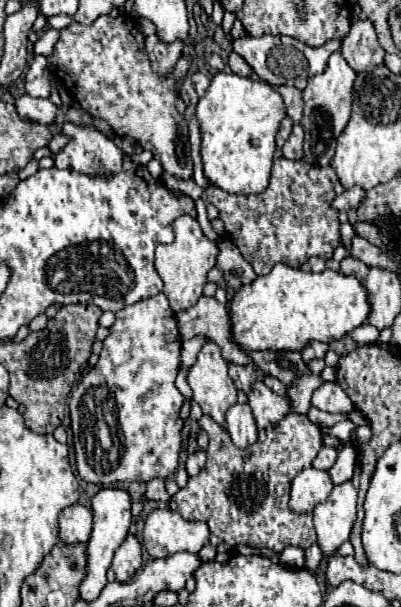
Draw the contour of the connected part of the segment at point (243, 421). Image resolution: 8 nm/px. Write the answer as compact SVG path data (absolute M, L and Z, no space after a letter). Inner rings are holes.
M236 403L234 407L230 407L226 413L226 423L228 423L226 429L236 447L246 449L246 447L254 445L254 441L258 439L258 429L256 429L256 421L252 417L250 405Z

